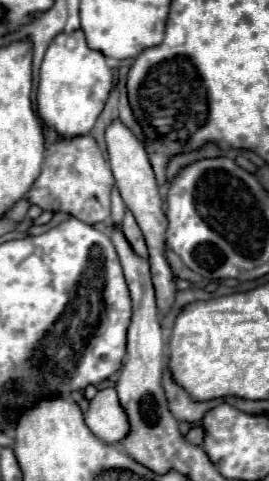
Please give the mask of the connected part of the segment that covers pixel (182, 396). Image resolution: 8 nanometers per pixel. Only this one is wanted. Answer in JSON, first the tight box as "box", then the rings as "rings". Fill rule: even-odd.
{"box":[163,367,221,423],"rings":[[[165,367],[165,373],[163,373],[163,387],[165,387],[167,401],[169,401],[169,409],[173,411],[173,417],[175,417],[177,421],[199,423],[209,409],[213,409],[215,405],[221,403],[221,399],[211,399],[211,401],[205,401],[205,403],[193,401],[193,399],[189,397],[189,393],[187,393],[181,385],[177,385],[177,383],[173,381],[169,367]]]}

